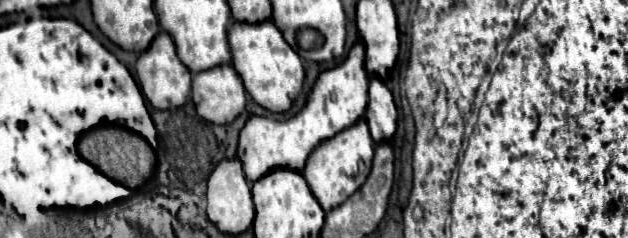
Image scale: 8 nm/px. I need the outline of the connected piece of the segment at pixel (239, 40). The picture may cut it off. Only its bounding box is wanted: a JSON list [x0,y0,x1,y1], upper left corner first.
[231,20,305,112]

